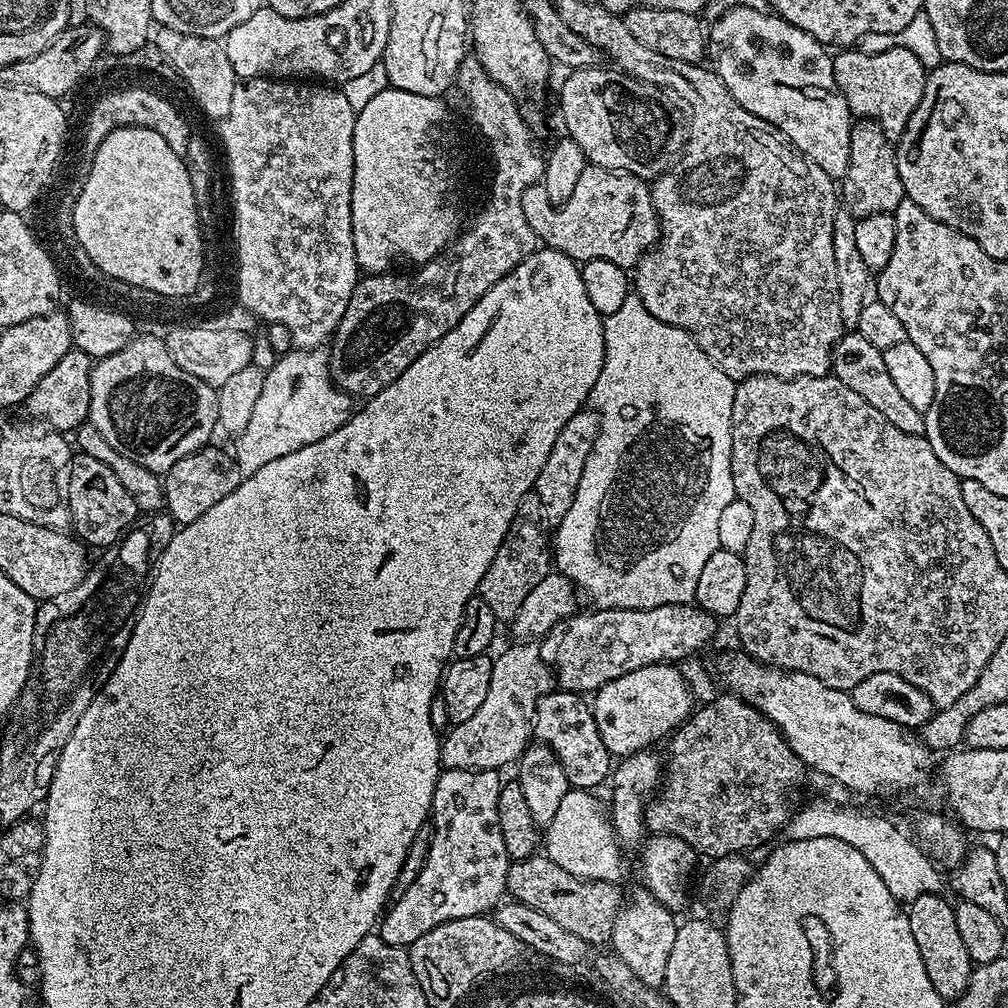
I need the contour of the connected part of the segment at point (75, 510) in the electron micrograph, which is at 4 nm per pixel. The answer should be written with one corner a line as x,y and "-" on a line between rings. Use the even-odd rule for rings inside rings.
87,454
73,455
68,469
68,518
71,531
93,549
108,548
112,543
113,547
137,523
138,509
134,498
130,498
126,486
118,482
114,470
110,470
106,462
98,462
98,458

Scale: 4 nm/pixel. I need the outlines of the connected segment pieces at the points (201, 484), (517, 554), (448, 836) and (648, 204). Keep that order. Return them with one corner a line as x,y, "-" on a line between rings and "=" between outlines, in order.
205,446
194,454
186,454
186,458
174,462
174,466
163,473
164,508
177,520
177,525
183,526
202,518
210,506
222,502
222,498
240,484
242,477
235,459
229,453
227,456
222,449
212,447
=
535,490
527,492
518,502
518,510
514,522
510,522
510,530
506,530
506,538
502,538
502,546
498,546
498,554
494,554
494,562
490,562
490,570
482,574
482,582
478,595
484,599
486,606
494,610
497,621
510,622
518,614
522,601
529,596
530,590
542,582
550,571
550,536
544,533
546,521
544,511
538,502
=
490,768
441,771
430,813
433,838
429,857
418,878
400,899
391,901
378,924
378,935
390,946
408,948
434,926
491,913
505,899
510,861
498,822
500,776
499,771
=
597,164
585,167
584,176
578,178
578,186
574,186
574,194
570,194
566,210
552,204
550,198
546,198
543,183
539,183
526,186
523,191
522,214
526,214
526,222
530,222
530,230
534,230
541,245
558,250
577,262
609,260
614,262
614,266
632,270
660,238
660,219
656,217
654,210
651,187
639,176
632,176
629,172
614,172

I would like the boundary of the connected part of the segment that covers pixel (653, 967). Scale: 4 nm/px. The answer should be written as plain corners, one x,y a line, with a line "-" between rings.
644,886
627,893
620,913
616,915
610,948
630,968
645,987
663,989
666,964
673,949
678,920
674,912
658,902
654,894

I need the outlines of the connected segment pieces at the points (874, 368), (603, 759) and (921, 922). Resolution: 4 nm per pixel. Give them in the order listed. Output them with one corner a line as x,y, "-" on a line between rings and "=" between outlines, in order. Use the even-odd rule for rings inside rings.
848,330
841,335
836,349
832,351
831,375
836,376
838,382
850,386
854,394
866,398
866,402
870,402
870,406
874,406
878,414
884,415
886,422
898,426
898,430
903,430
905,434
923,436
924,413
914,410
914,406
910,406
905,396
894,387
890,373
886,370
883,351
878,346
870,346
870,342
866,342
866,338
862,338
860,332
=
563,690
547,692
536,707
534,736
539,743
554,750
572,788
596,790
603,780
605,783
609,779
614,757
606,750
602,734
598,734
598,722
594,722
591,703
581,693
=
922,894
914,898
906,908
910,922
910,934
914,934
914,942
918,945
918,954
922,954
922,966
926,966
926,974
934,990
946,1002
960,997
972,977
974,967
970,954
966,954
966,945
958,935
958,926
954,923
955,907
947,904
940,894

